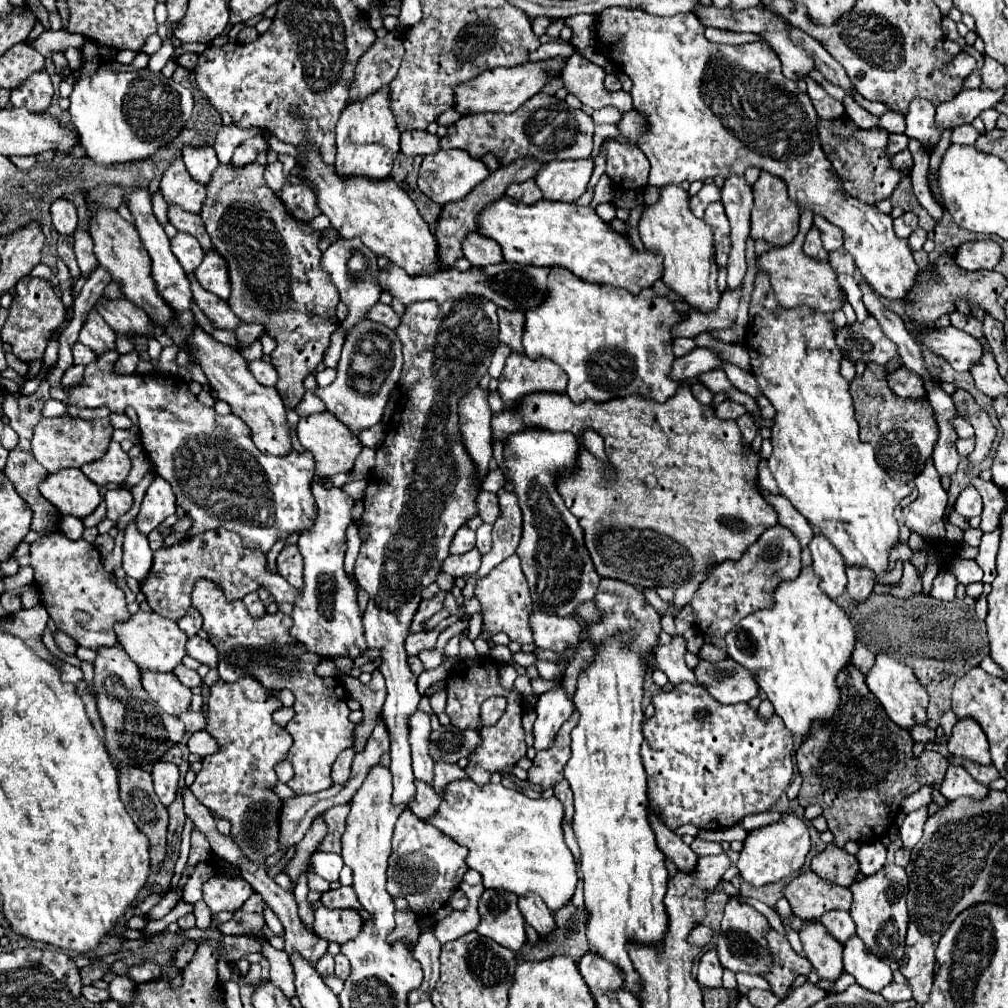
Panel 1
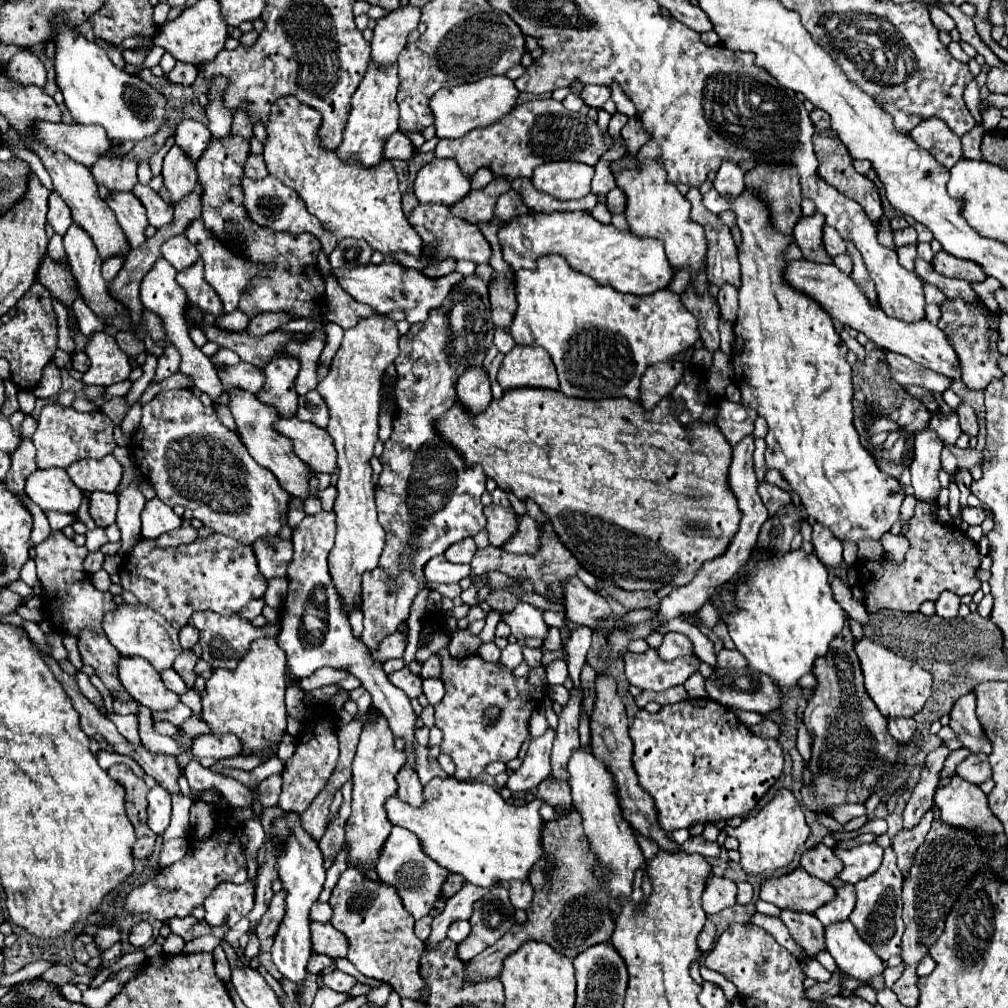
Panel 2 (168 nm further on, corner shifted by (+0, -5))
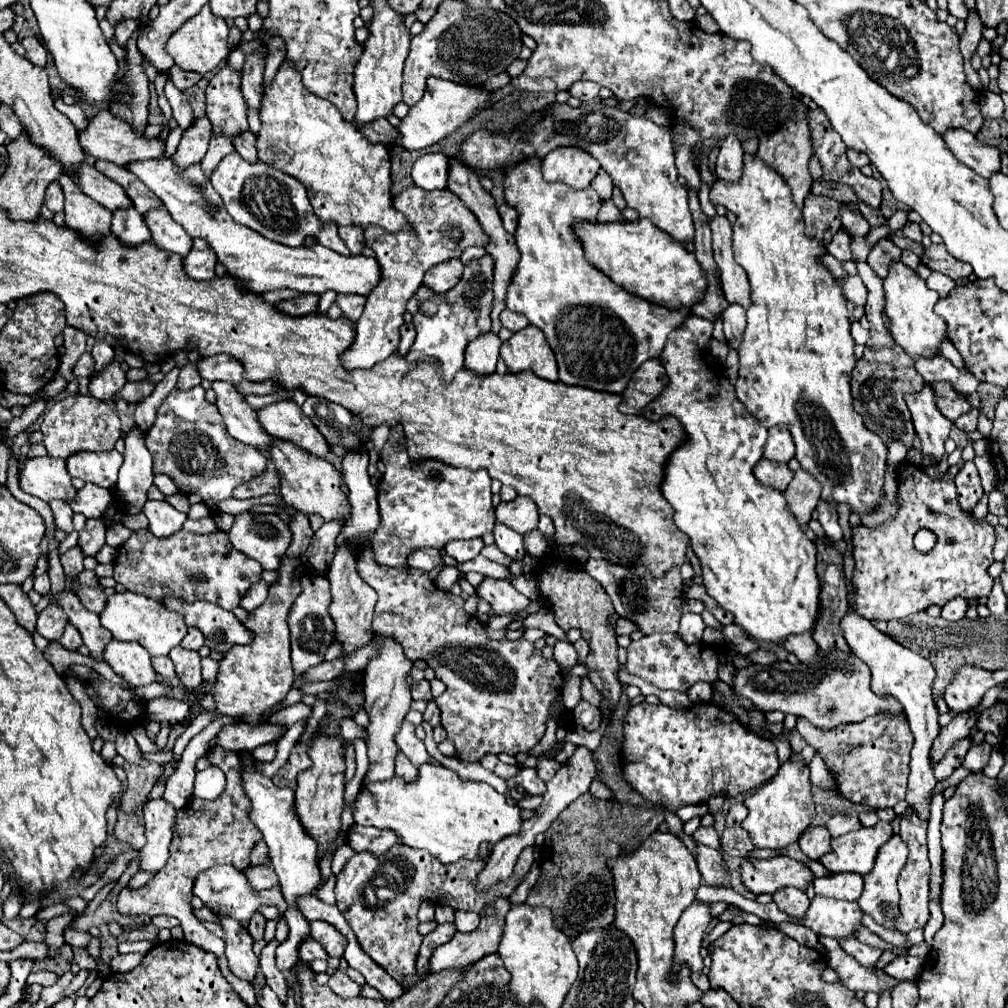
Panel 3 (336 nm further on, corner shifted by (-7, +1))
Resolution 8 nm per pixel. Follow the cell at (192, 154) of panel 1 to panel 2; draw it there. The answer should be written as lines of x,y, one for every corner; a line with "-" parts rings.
182,120
176,128
176,144
192,158
198,160
202,156
202,152
206,150
206,146
210,144
210,130
196,120

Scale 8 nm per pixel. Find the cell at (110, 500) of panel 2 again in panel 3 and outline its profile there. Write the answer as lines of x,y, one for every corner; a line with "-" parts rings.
85,484
85,488
81,488
77,498
71,500
69,504
73,512
81,512
87,518
103,518
111,502
113,502
111,490
105,490
97,484

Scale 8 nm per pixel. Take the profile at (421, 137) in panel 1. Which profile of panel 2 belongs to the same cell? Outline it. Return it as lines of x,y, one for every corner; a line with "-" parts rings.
402,132
392,134
392,138
386,138
386,160
408,160
414,156
412,142

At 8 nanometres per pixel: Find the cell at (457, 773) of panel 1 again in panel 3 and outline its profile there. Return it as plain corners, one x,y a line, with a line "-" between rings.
403,722
401,730
397,734
397,746
417,768
427,762
433,762
433,758
429,756
427,748
425,748
425,742
415,736
415,726
411,722

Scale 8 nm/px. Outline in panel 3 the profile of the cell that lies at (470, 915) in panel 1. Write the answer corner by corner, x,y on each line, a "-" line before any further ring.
455,912
455,922
459,932
473,932
479,926
479,914
477,912

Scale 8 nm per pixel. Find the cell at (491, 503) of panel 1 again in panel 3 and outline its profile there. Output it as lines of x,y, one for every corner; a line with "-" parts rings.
517,496
511,502
501,502
495,508
495,520
509,526
511,530
525,534
529,530
537,528
539,522
539,512
537,506
533,504
533,500
529,500
529,496

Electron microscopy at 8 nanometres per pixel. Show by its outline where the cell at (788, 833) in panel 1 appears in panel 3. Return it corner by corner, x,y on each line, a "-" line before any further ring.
793,754
789,762
781,764
777,776
763,784
755,794
745,798
745,806
749,808
749,816
743,820
743,828
749,832
755,848
781,850
799,840
799,836
811,826
815,818
815,804
811,798
811,782
809,768
799,754

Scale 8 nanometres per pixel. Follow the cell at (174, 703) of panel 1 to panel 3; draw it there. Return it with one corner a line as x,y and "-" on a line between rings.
111,640
111,644
105,648
105,660
121,678
125,678
135,688
149,686
157,680
149,652
137,642

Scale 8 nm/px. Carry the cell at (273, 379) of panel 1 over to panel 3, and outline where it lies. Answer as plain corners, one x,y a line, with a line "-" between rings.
217,354
217,356
209,356
203,358
199,362
199,372
201,378
213,382
213,380
227,380
231,384
239,384
245,374
245,368
241,366
239,360
233,360
231,356
225,354

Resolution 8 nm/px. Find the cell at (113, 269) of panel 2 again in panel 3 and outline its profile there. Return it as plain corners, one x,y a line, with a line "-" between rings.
135,208
115,210
111,232
113,236
117,236
117,240
121,240
123,246
129,246
129,248
137,248
139,244
151,240
151,232
145,226
143,216

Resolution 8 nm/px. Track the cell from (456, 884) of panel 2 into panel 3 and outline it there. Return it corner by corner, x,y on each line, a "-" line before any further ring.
393,846
391,852
381,858
375,858
369,852
359,852
337,876
337,908
355,932
363,952
381,964
381,968
397,982
403,982
403,978
417,974
415,960
423,940
423,936
417,932
417,910
423,900
449,904
455,910
461,908
481,912
483,906
489,904
495,896
509,896
519,886
521,880
511,876
509,884
501,884
501,888
493,888
485,900
477,900
477,892
473,892
473,880
477,880
481,864
485,864
485,860
459,860
457,864
441,864
435,856
429,856
429,852
421,852
409,846

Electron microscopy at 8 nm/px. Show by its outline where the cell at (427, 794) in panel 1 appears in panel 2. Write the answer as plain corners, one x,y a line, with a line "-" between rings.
402,766
402,770
396,774
398,782
398,796
400,800
412,804
412,806
422,806
422,784
410,766

